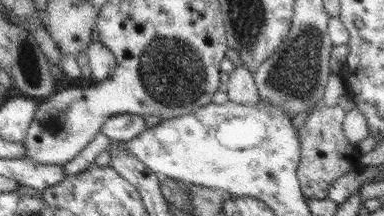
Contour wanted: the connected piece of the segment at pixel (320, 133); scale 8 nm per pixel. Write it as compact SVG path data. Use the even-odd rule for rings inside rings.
M321 103L312 110L303 126L296 131L301 146L297 178L303 196L311 199L327 199L329 185L337 181L337 177L343 177L347 172L361 172L365 169L358 161L362 156L361 152L357 146L349 143L342 130L345 116L346 111L338 103L330 107Z

